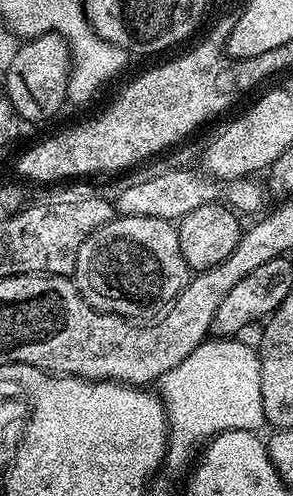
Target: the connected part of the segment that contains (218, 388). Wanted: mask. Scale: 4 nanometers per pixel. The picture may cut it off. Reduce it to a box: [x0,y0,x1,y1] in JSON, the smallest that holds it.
[159,338,266,468]

